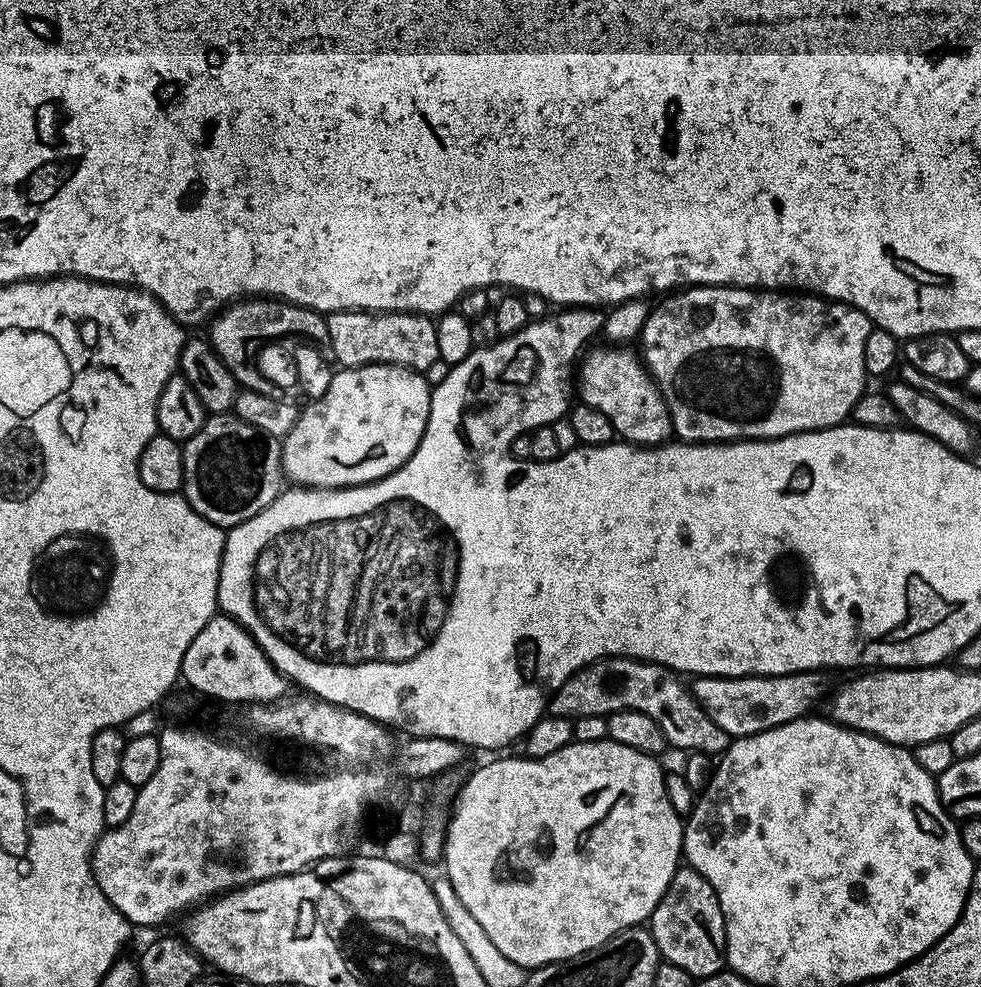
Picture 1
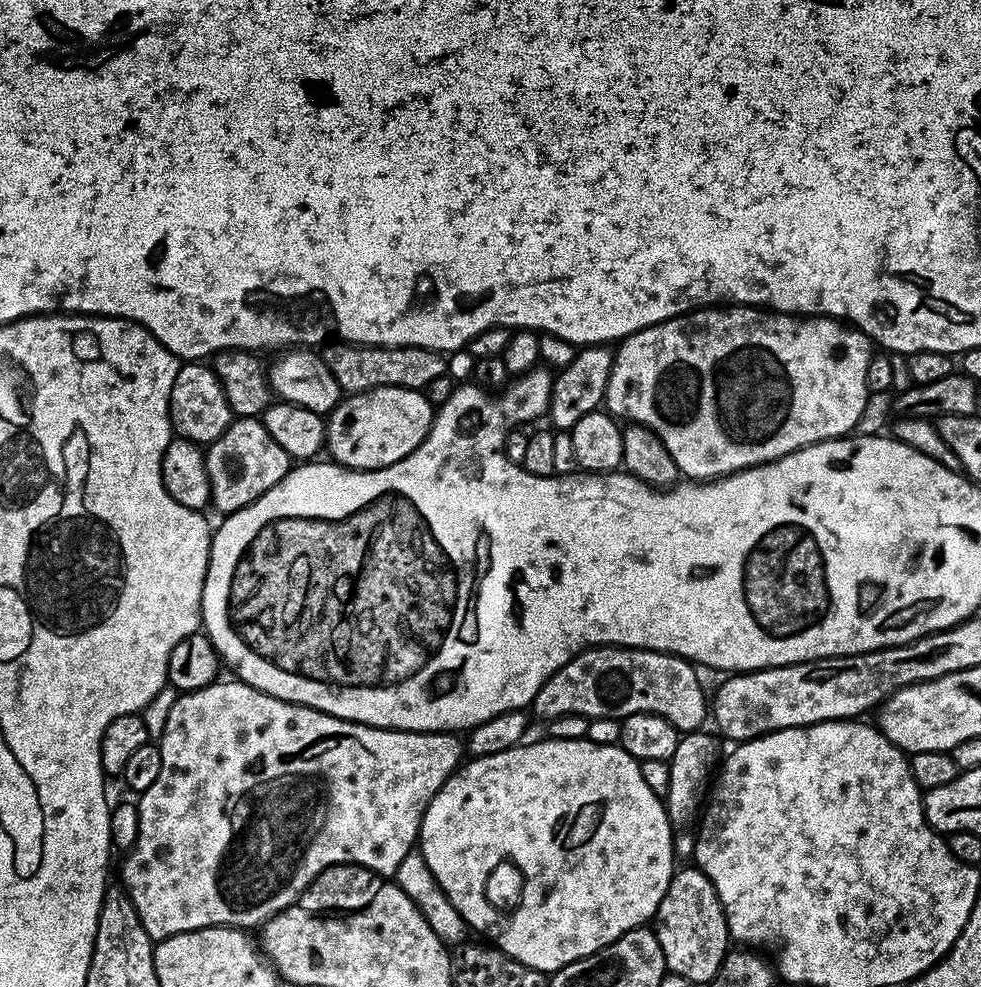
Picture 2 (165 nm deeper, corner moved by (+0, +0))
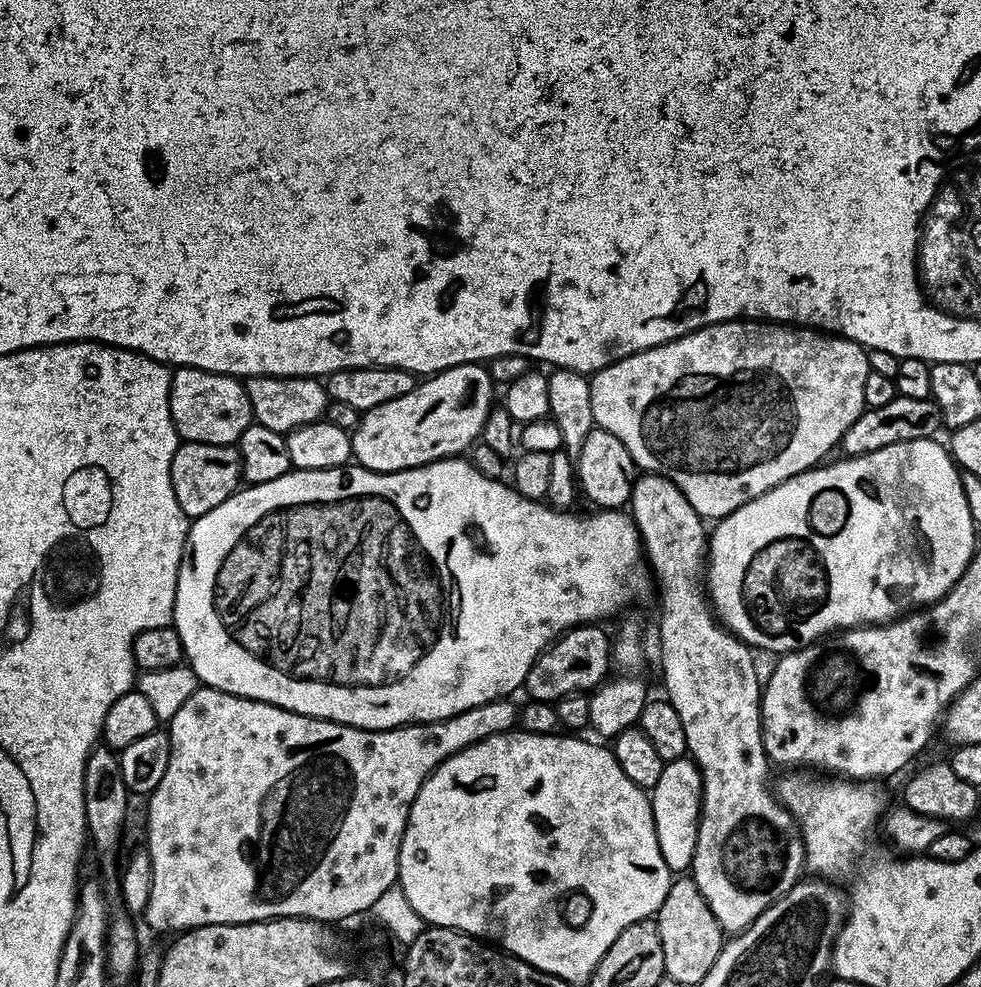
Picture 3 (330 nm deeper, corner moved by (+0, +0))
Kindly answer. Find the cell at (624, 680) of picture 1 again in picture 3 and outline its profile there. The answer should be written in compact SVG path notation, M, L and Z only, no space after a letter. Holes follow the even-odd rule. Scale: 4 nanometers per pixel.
M599 623L582 624L556 637L530 666L523 691L533 700L555 702L563 696L587 693L603 684L610 669L610 636Z

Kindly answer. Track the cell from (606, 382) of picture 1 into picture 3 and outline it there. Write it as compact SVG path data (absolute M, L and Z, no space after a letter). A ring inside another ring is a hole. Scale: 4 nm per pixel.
M653 472L637 475L632 487L630 515L633 522L636 523L637 530L640 532L642 547L647 561L650 563L651 575L654 577L655 583L656 580L660 583L660 672L664 675L664 688L668 691L665 692L666 698L672 703L674 710L678 710L678 718L682 718L682 730L686 730L688 752L691 759L695 760L696 765L700 767L700 777L704 783L704 797L700 803L698 842L694 850L690 878L698 886L702 898L706 898L714 918L719 922L720 927L724 929L725 933L735 934L743 932L744 929L749 928L755 922L758 914L762 914L770 905L778 902L778 898L785 896L798 883L806 868L804 863L804 843L800 837L800 828L796 825L796 819L780 803L770 784L768 788L770 761L768 755L764 753L764 739L760 729L762 676L756 673L756 664L752 661L752 655L754 655L753 649L745 644L740 637L728 631L723 624L718 622L718 617L710 603L709 597L706 595L706 584L702 579L706 572L706 528L704 532L706 524L702 517L696 513L694 506L690 506L690 502L686 502L686 494L682 494L682 490L678 490L678 486L674 482L670 482L670 478L665 476L659 476Z

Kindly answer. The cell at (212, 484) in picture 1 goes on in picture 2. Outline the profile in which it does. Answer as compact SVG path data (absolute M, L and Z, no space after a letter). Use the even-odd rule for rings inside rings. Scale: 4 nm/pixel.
M236 418L216 441L207 445L204 461L210 478L210 504L220 514L237 512L250 506L266 490L284 479L290 470L290 458L266 430L263 419Z

